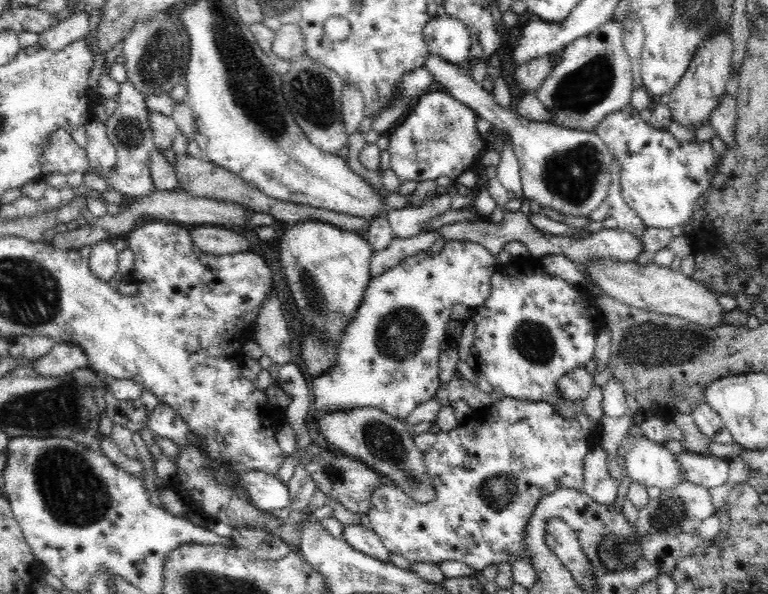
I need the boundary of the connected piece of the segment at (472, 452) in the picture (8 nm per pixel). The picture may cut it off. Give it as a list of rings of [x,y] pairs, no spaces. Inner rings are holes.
[[[502,397],[483,410],[474,410],[472,416],[462,424],[458,425],[454,430],[440,431],[434,434],[426,431],[416,435],[413,440],[418,450],[422,451],[422,461],[426,465],[426,473],[428,477],[434,481],[434,491],[436,491],[436,498],[430,504],[419,504],[414,502],[410,496],[398,489],[394,485],[383,484],[378,488],[371,499],[370,511],[366,515],[366,523],[368,528],[378,534],[386,549],[395,555],[402,555],[407,558],[410,564],[417,562],[436,563],[444,562],[444,560],[459,560],[468,564],[476,571],[482,571],[490,564],[500,564],[500,562],[507,562],[514,556],[524,559],[530,563],[530,555],[527,554],[526,544],[524,543],[525,531],[528,520],[531,518],[538,502],[547,494],[555,492],[560,488],[570,488],[572,490],[582,491],[584,488],[584,472],[583,464],[586,453],[593,444],[596,432],[592,430],[592,419],[588,414],[576,414],[572,418],[564,418],[558,414],[557,409],[549,402],[532,402],[525,400],[518,400],[516,398]]]

